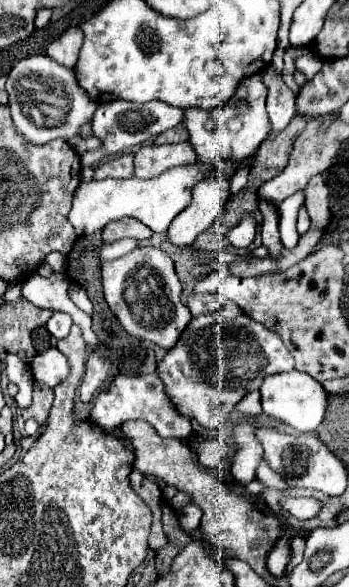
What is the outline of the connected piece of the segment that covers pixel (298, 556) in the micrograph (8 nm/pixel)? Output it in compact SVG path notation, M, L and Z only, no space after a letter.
M292 537L292 559L288 563L288 571L302 561L302 545L304 543L306 543L304 537Z

